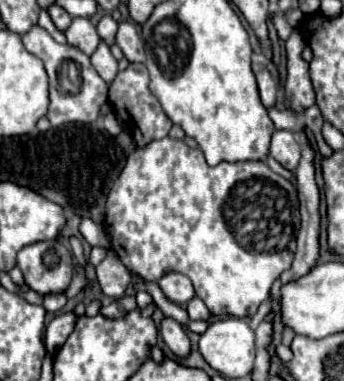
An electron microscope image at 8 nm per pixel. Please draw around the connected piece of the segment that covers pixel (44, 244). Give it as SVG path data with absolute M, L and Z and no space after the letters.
M39 241L17 253L17 267L23 271L25 283L41 293L63 293L73 275L73 259L69 249L59 241Z

